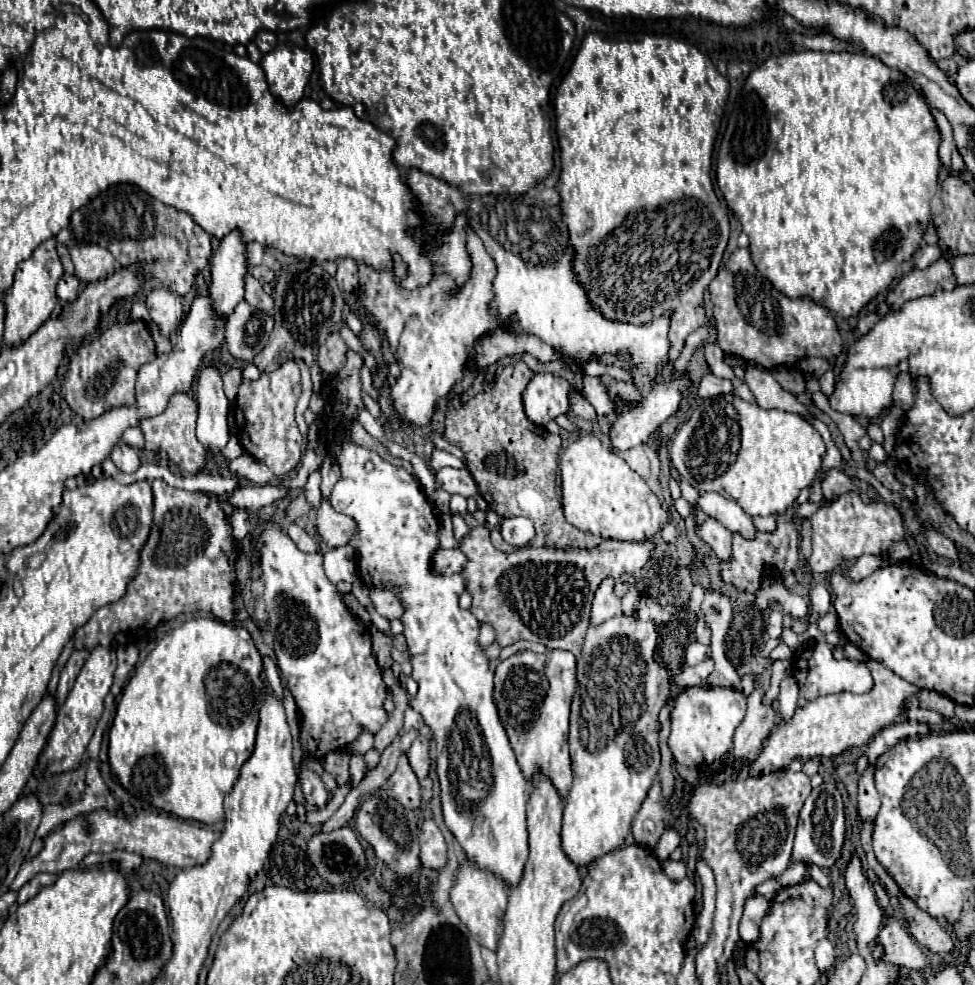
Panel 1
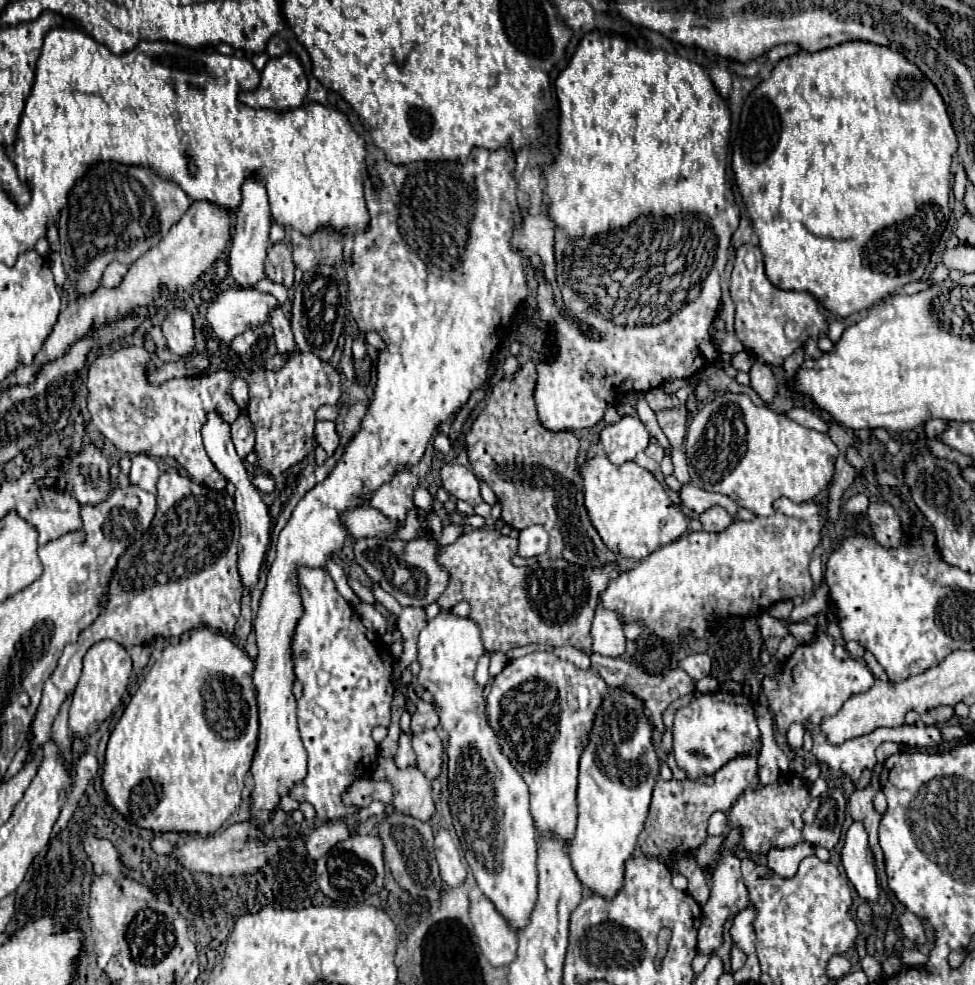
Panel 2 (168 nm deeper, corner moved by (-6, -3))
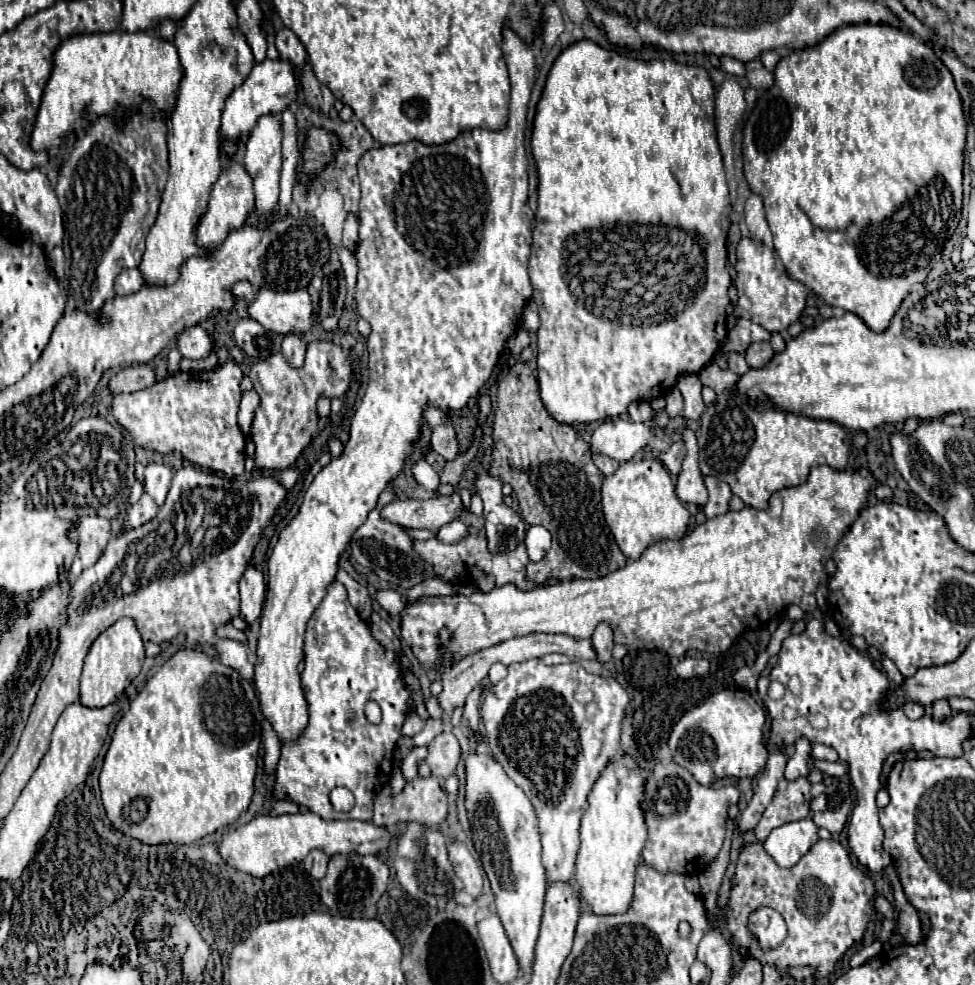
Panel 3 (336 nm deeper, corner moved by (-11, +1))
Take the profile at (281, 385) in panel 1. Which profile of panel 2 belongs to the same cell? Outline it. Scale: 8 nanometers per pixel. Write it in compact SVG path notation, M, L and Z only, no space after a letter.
M313 353L291 355L281 371L259 371L247 377L249 405L247 415L255 427L255 453L259 467L277 477L289 467L301 463L315 447L315 411L323 405L335 405L341 395L339 373L317 359Z

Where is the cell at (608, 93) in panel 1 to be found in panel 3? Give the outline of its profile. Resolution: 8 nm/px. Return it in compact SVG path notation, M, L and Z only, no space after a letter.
M578 41L560 53L548 73L546 87L536 105L530 147L538 167L538 211L528 273L534 287L532 299L540 309L542 321L538 329L538 385L542 401L556 421L568 425L626 415L632 401L664 397L676 385L678 377L684 373L698 373L706 363L710 363L716 349L728 335L726 307L730 303L730 273L726 264L732 203L714 127L714 85L706 69L696 65L628 59L616 51L602 49L592 41Z

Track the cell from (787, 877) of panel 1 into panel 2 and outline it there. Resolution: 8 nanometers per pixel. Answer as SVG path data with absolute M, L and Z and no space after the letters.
M805 841L791 849L771 849L767 853L767 867L779 877L793 877L799 869L799 861L803 861L803 857L813 855L813 851L813 845Z

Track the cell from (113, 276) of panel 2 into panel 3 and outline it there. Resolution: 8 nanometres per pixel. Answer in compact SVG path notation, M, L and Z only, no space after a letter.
M122 269L122 273L116 277L116 295L132 295L140 291L144 285L144 279L138 269Z

